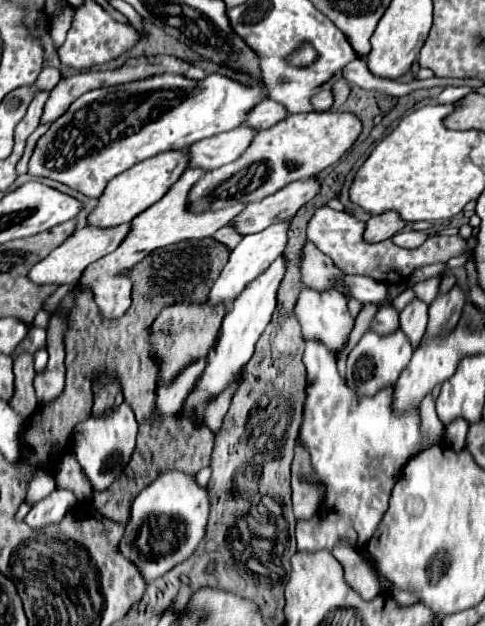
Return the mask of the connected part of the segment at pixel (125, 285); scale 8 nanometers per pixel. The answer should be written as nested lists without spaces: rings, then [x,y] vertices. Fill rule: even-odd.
[[[188,168],[180,176],[180,180],[154,206],[150,206],[148,210],[144,210],[142,214],[138,214],[132,220],[132,232],[126,236],[124,244],[120,244],[120,248],[116,248],[116,252],[96,260],[94,264],[90,264],[84,270],[84,276],[80,282],[86,284],[88,288],[92,288],[94,300],[96,300],[96,304],[104,316],[120,318],[120,316],[124,316],[124,312],[128,310],[128,306],[132,302],[132,282],[126,276],[116,276],[116,274],[132,268],[144,256],[148,256],[148,252],[152,252],[156,248],[176,244],[182,240],[190,240],[190,238],[212,236],[216,230],[230,224],[232,218],[236,218],[244,210],[244,204],[240,204],[240,206],[230,206],[224,210],[208,210],[208,212],[200,212],[200,214],[190,212],[188,210],[188,192],[202,176],[204,176],[202,168]]]

